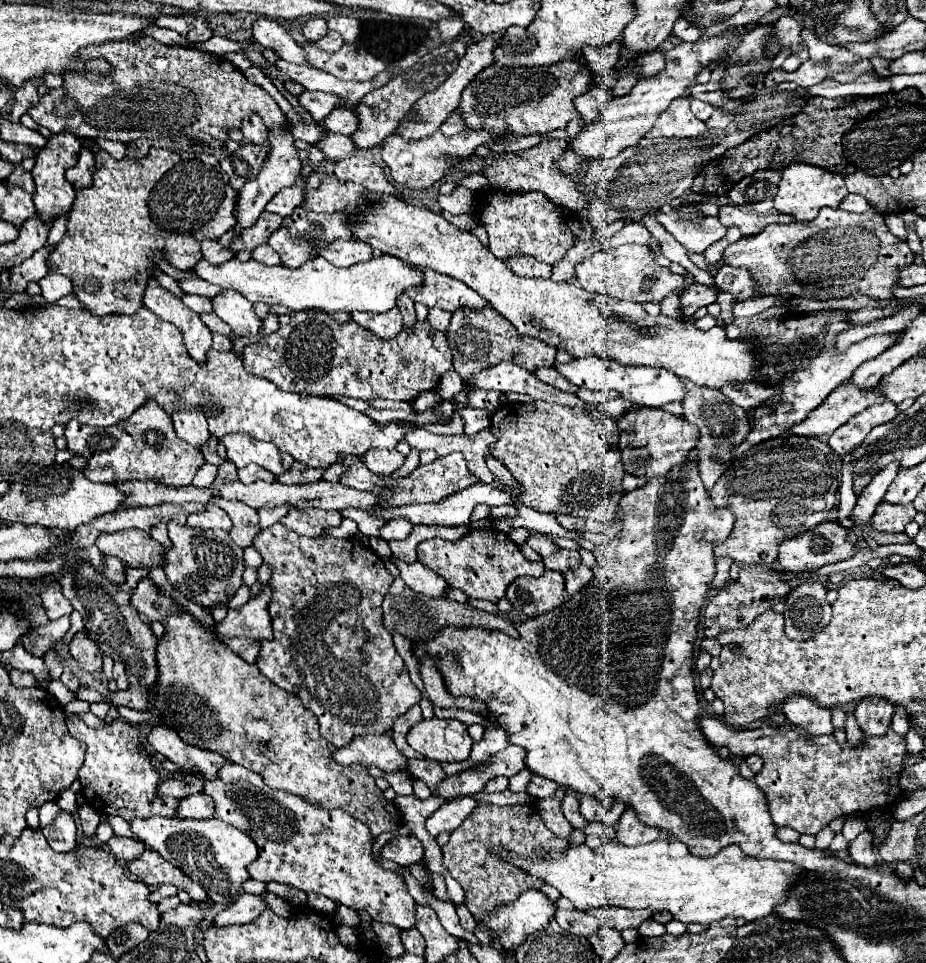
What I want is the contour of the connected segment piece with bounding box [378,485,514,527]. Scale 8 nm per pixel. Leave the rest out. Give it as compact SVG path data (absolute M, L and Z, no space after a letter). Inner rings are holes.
M472 485L464 491L458 491L456 495L448 495L438 503L426 503L426 505L410 505L410 507L392 507L382 509L378 507L378 515L386 521L394 517L406 517L414 525L466 525L470 523L470 513L476 505L488 505L498 507L506 503L514 503L514 499L508 493L500 493L496 489L490 489L488 485Z

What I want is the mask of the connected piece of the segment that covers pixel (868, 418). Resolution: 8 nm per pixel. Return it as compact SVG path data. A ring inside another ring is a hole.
M884 401L880 405L872 405L868 409L864 409L862 413L854 415L852 419L848 419L844 425L840 425L832 437L828 439L828 445L838 453L838 455L846 455L852 449L860 447L862 441L866 439L866 435L882 423L892 421L898 415L896 403L892 401Z

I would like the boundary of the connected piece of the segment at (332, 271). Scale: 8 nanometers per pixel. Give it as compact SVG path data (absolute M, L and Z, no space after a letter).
M382 255L378 259L370 259L366 263L352 265L348 269L334 267L324 257L316 257L314 261L308 261L296 269L278 265L268 267L254 259L250 261L238 261L230 259L220 265L212 265L206 259L200 259L192 271L222 289L234 289L240 295L244 295L250 303L266 303L266 305L284 305L292 311L304 311L304 309L324 309L328 313L336 311L368 311L368 313L384 313L392 307L396 307L396 297L416 283L420 283L422 275L412 265L404 263L402 259L396 259L392 255Z

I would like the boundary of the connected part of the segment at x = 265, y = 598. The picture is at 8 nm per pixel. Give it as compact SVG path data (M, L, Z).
M266 583L262 591L252 597L244 607L230 609L226 619L216 625L216 637L250 637L256 641L272 639L272 619L268 613L270 599L272 589Z

